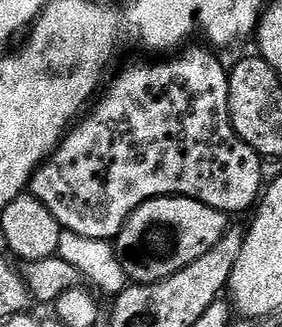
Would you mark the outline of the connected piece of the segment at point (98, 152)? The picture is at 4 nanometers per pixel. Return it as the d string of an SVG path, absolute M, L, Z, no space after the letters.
M204 46L205 48L191 47L181 50L175 57L161 58L164 59L161 63L130 64L113 83L111 80L103 88L102 94L95 100L91 110L79 120L78 125L69 130L64 140L56 146L56 152L40 164L40 168L33 173L30 193L35 199L42 201L42 205L46 205L46 209L50 209L50 213L54 213L54 217L63 230L73 231L82 237L90 237L91 239L115 240L116 235L124 228L126 221L134 213L134 209L138 209L146 201L163 199L166 195L178 195L182 199L193 199L225 213L244 211L247 207L252 209L257 206L262 195L262 188L266 183L264 167L260 164L263 163L262 156L253 147L241 141L236 135L236 130L232 127L232 114L228 111L229 68L224 66L221 56L215 50L209 49L207 46Z

